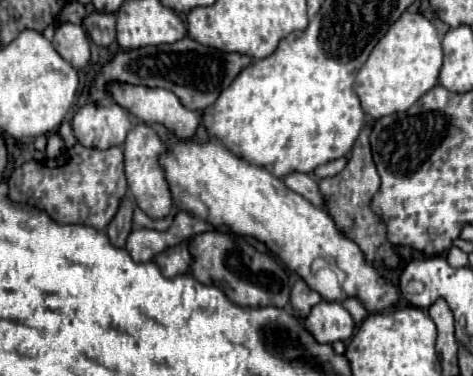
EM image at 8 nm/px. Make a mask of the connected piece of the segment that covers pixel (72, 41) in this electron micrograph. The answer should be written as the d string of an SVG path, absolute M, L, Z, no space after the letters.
M61 23L53 37L53 47L75 69L85 67L89 61L89 39L81 25Z

